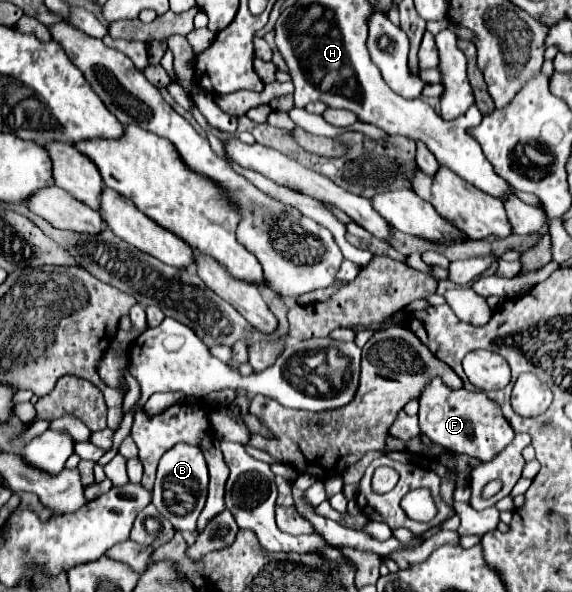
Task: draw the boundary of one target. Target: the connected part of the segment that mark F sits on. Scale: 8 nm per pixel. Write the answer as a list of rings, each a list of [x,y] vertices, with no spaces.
[[[431,378],[431,382],[441,382],[441,390],[437,388],[439,384],[427,384],[425,396],[419,398],[419,428],[425,436],[429,436],[431,442],[483,462],[495,458],[505,446],[513,442],[515,432],[511,424],[505,420],[499,406],[483,392],[469,392],[465,388],[447,390],[441,378]]]

